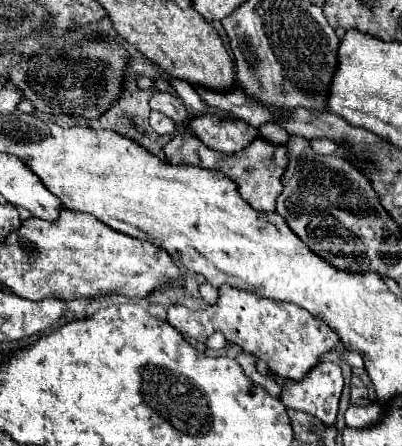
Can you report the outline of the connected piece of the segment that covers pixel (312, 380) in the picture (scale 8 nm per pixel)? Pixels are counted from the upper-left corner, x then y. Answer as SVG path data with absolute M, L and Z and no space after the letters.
M322 362L302 382L286 380L282 384L280 400L288 410L308 412L322 420L324 426L332 426L336 422L342 388L344 380L340 366Z

